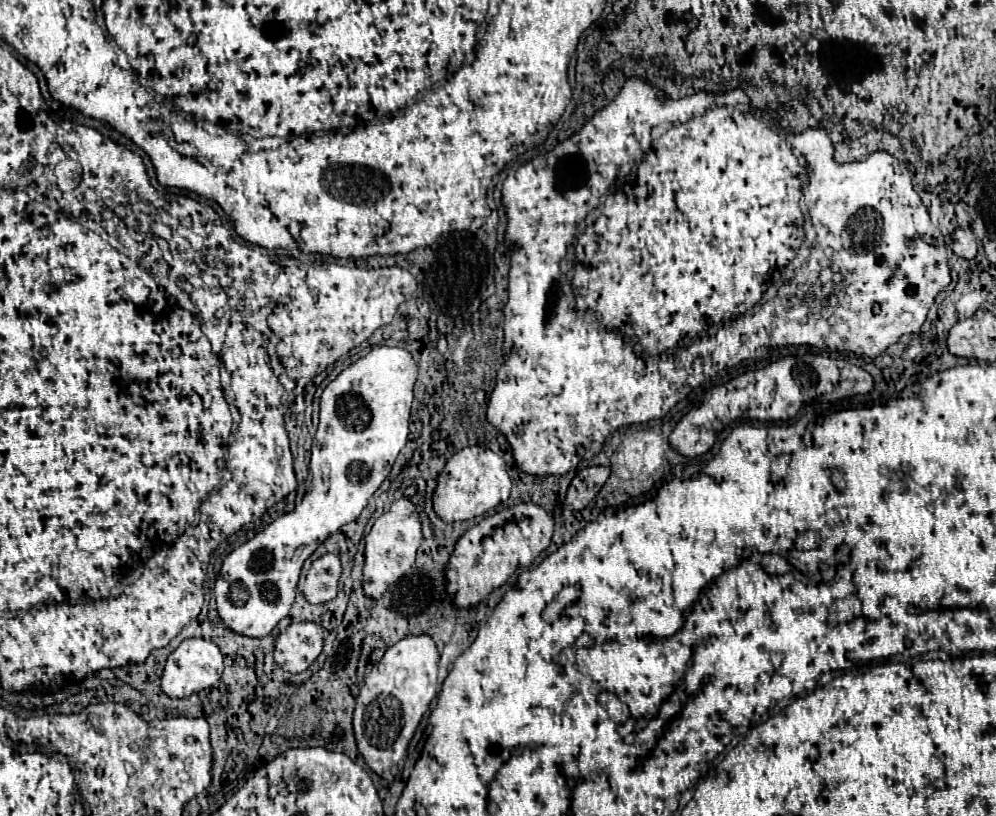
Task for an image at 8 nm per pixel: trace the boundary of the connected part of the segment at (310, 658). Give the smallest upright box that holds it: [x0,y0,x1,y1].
[274,621,322,673]

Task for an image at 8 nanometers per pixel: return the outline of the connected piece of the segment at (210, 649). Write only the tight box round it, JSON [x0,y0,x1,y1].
[162,639,224,697]

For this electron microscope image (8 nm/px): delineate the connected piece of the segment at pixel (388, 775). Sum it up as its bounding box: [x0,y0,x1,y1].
[354,635,440,781]

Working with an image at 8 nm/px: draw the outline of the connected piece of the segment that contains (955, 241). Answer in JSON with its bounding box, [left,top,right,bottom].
[950,229,978,259]

